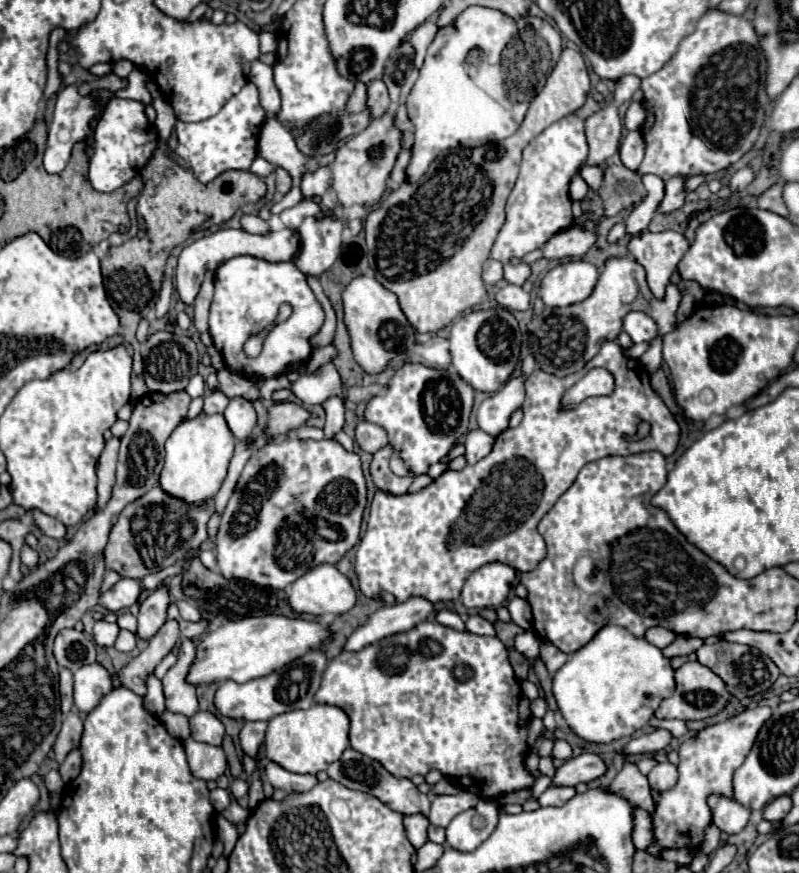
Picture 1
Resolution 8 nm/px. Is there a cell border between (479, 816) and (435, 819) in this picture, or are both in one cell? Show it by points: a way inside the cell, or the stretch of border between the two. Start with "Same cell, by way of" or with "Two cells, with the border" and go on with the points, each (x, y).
Two cells, with the border (445, 828), (454, 820), (454, 817), (476, 807), (479, 798)

